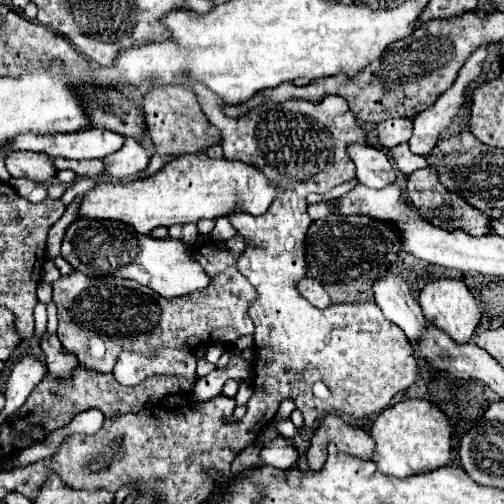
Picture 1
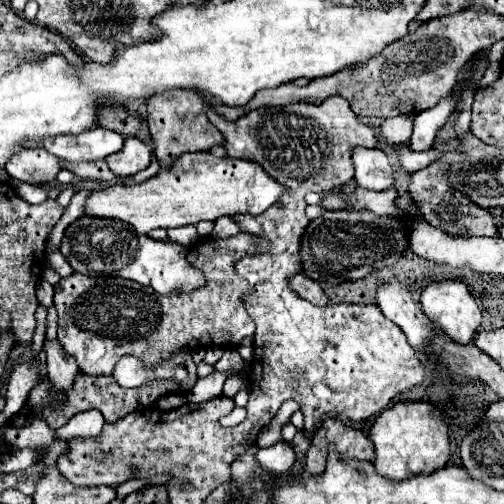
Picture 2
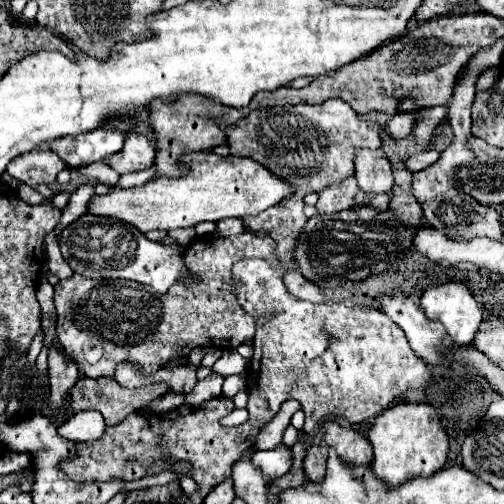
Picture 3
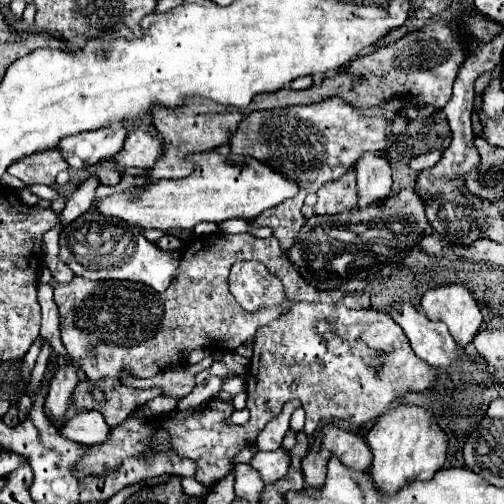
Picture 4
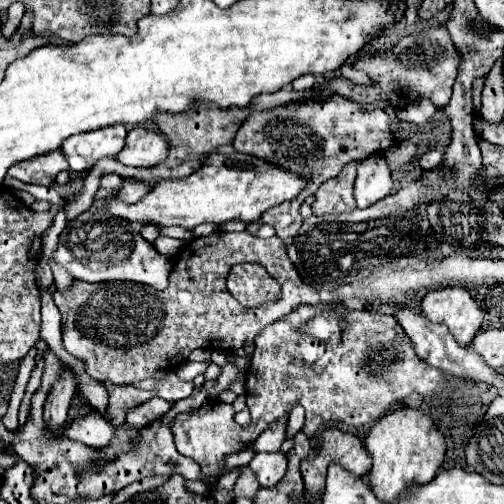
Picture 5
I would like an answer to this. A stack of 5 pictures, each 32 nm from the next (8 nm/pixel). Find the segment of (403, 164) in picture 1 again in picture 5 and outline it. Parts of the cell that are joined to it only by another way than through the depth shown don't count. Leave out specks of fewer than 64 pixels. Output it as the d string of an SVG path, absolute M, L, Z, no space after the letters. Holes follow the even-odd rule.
M430 150L430 152L422 154L420 160L416 160L416 166L418 168L436 168L442 164L442 160L444 160L444 154L440 150Z

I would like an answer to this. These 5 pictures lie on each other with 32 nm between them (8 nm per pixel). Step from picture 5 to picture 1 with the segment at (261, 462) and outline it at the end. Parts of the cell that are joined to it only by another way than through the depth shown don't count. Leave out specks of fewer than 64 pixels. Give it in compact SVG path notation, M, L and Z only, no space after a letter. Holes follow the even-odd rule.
M282 436L260 450L262 466L272 466L272 468L282 470L282 472L290 470L296 464L296 460L298 460L296 448L292 446L290 440L286 440Z

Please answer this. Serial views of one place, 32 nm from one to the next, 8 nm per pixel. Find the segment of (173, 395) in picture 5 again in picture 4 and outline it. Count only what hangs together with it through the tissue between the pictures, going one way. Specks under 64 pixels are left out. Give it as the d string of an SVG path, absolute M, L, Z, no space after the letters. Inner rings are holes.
M176 364L148 380L132 380L128 378L128 374L124 374L122 382L126 386L132 386L132 388L162 388L162 396L166 398L184 398L192 392L194 388L194 378L192 376L184 376L184 366L182 364Z

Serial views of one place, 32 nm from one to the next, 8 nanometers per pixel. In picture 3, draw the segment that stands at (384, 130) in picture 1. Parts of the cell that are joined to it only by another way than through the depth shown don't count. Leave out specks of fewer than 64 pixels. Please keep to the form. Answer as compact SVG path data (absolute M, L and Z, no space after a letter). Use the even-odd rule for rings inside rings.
M396 114L386 122L386 130L392 138L406 138L412 128L412 116L408 114Z

